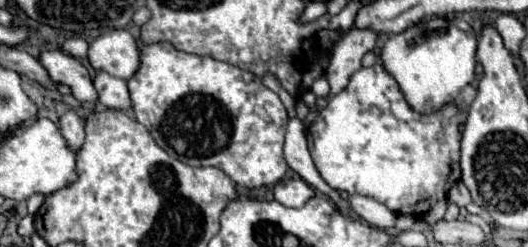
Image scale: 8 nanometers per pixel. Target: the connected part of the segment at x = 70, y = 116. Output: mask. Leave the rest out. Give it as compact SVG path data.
M67 111L59 119L59 131L65 137L69 149L79 151L85 139L85 129L83 129L83 119L75 111Z

